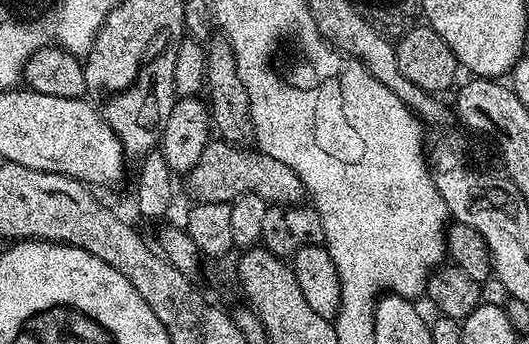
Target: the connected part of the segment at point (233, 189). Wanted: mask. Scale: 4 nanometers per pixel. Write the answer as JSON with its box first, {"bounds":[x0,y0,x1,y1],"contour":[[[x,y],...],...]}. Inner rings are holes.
{"bounds":[186,140,305,206],"contour":[[[224,140],[208,142],[205,152],[201,152],[201,160],[192,170],[186,171],[187,190],[200,202],[234,202],[242,194],[260,194],[275,204],[293,206],[302,203],[305,198],[303,182],[289,168],[289,164],[281,164],[281,160],[273,160],[273,156],[264,154],[258,148],[244,148]]]}

